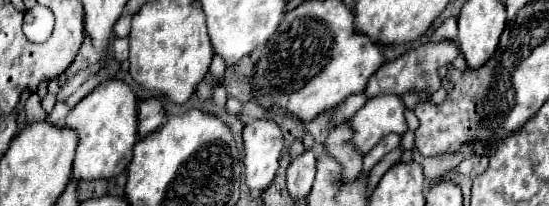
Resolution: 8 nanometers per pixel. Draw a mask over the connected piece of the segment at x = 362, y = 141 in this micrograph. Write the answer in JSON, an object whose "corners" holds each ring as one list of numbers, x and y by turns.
{"corners":[[379,95,369,99,367,105,359,109,349,121,357,149,361,153,367,153,375,147,375,143,379,143,381,137,389,133,403,135,407,131,403,113,405,105,399,95]]}

